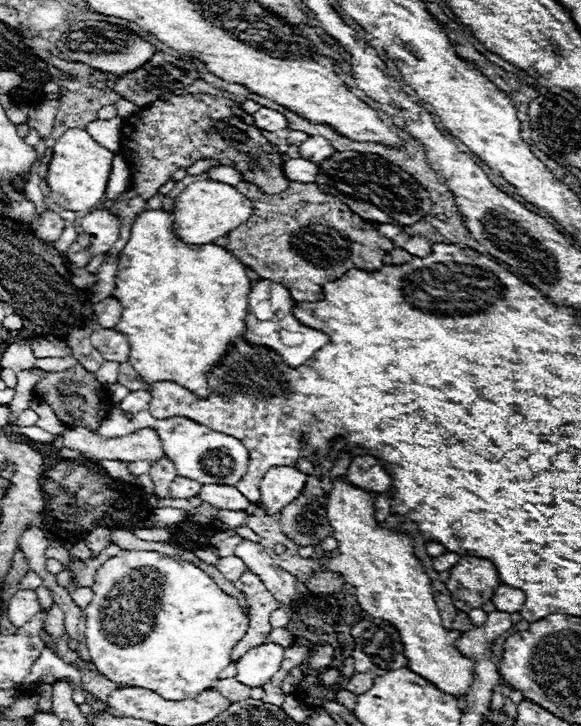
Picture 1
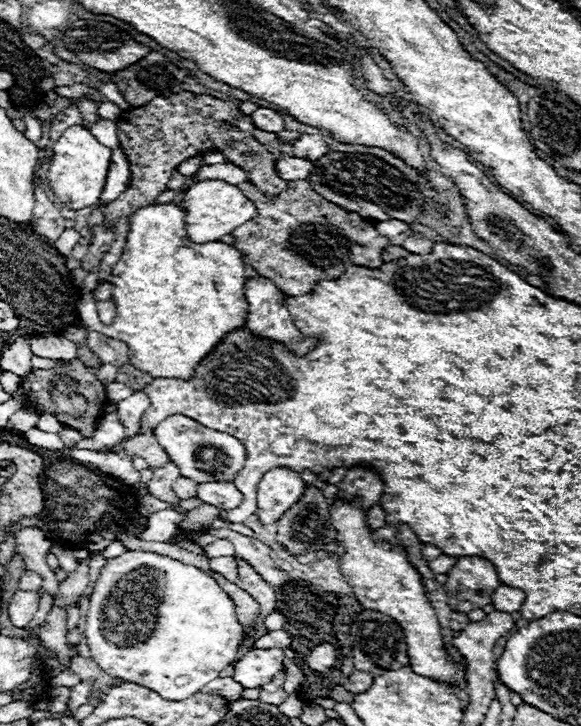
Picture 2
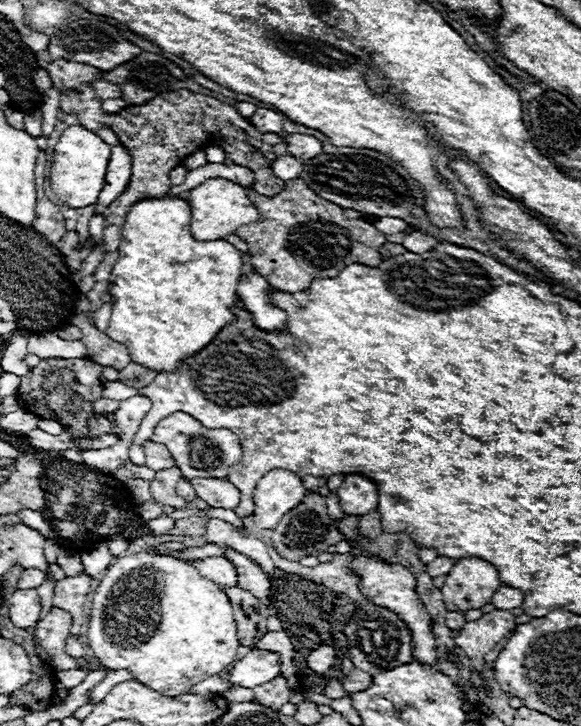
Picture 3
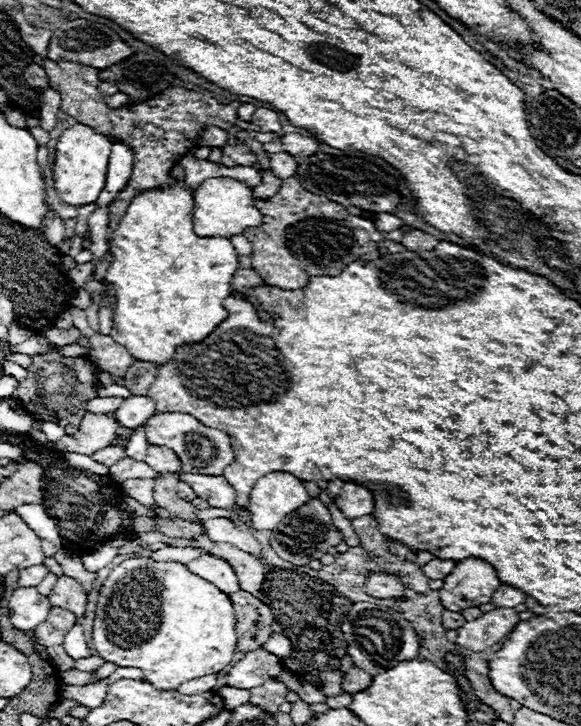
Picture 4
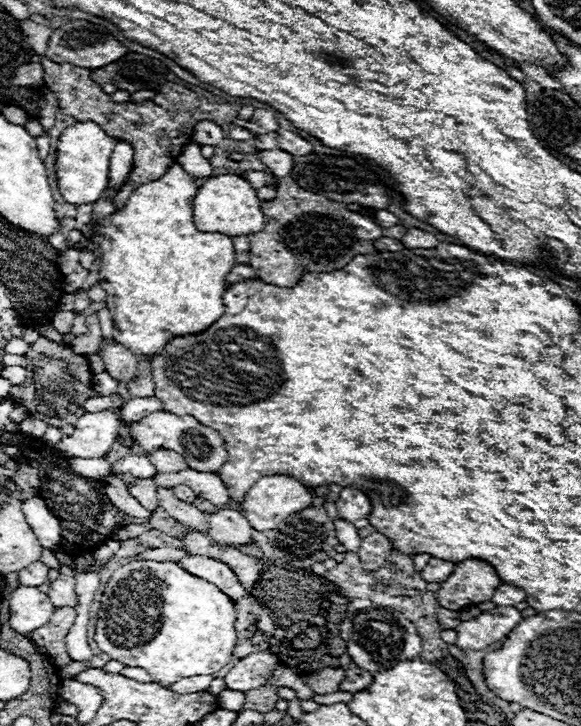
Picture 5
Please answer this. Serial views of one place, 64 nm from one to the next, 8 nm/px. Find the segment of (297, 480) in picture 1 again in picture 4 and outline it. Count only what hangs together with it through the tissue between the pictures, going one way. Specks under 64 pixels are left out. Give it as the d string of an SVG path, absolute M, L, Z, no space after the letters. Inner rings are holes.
M270 472L262 476L250 492L248 516L252 528L274 530L286 514L306 504L308 498L302 480L288 472Z

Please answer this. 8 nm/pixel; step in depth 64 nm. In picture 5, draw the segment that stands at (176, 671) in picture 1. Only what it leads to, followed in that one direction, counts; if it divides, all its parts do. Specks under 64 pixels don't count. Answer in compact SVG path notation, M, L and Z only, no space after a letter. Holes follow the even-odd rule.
M132 560L120 566L108 580L100 604L94 638L98 648L112 660L118 660L126 666L144 668L160 686L170 686L190 676L214 674L232 660L236 646L234 602L214 584L188 574L174 562Z

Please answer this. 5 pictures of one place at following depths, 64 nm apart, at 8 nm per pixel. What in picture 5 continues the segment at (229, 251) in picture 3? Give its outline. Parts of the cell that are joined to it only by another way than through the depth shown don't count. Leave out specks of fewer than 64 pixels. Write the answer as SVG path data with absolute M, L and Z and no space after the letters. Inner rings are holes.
M174 162L174 166L166 172L166 176L162 180L156 180L154 184L144 184L142 188L136 188L132 192L132 196L128 198L126 206L120 212L110 214L104 222L102 222L102 238L100 238L100 248L102 248L102 266L100 266L100 282L104 284L104 290L108 294L106 298L106 306L112 312L112 320L114 320L114 340L120 342L122 346L126 346L130 352L138 354L138 356L154 356L160 354L164 350L164 346L176 338L176 336L186 336L186 334L200 334L206 328L210 328L224 312L224 304L222 304L222 294L226 290L226 276L228 272L236 266L236 252L232 246L232 238L224 236L224 234L206 234L206 232L198 232L194 222L192 222L192 200L198 192L198 184L182 170L182 166L178 162Z

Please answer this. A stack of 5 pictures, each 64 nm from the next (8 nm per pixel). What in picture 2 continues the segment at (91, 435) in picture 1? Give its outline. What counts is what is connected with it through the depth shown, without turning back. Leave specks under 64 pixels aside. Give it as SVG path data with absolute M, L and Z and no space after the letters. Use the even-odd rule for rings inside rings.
M62 428L62 432L60 432L60 438L62 438L62 442L68 446L68 448L72 448L76 442L80 442L84 436L78 432L78 430L74 430L74 428ZM138 432L134 438L122 440L122 442L114 444L114 446L108 446L108 448L98 450L98 452L116 452L116 450L126 452L130 458L134 458L134 456L144 458L144 460L150 464L150 468L162 466L162 464L166 464L166 462L170 460L170 458L166 456L164 448L162 448L162 446L158 444L158 440L154 438L152 432L148 432L148 434L140 434L140 432Z

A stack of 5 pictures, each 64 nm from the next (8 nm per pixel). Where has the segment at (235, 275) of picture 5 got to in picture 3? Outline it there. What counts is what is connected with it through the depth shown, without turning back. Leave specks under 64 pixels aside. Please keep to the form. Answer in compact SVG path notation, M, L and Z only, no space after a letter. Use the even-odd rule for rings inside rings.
M256 272L242 274L242 280L238 284L238 296L242 298L246 310L256 318L256 326L262 330L280 330L286 326L286 312L270 304L268 292L272 292L272 286L266 282L266 278L258 276Z

